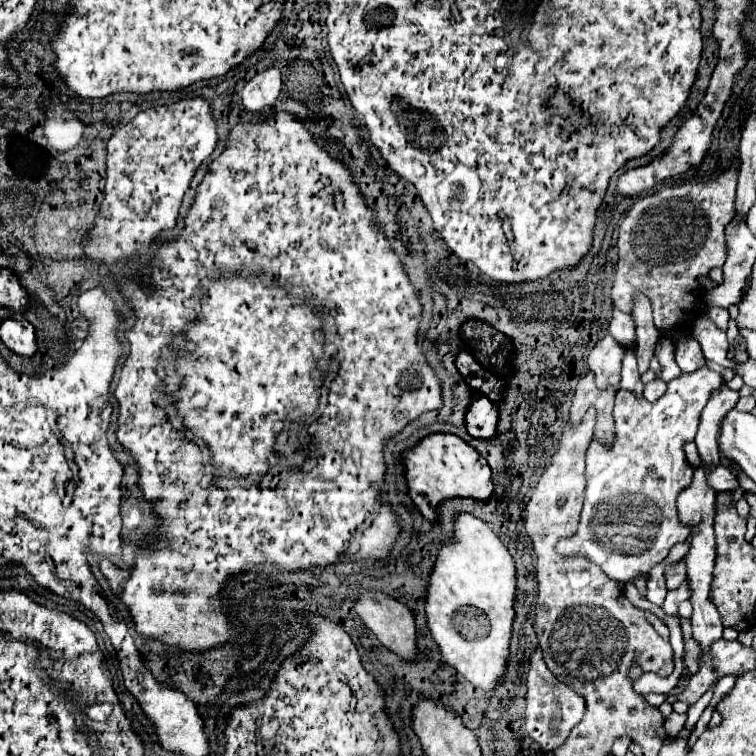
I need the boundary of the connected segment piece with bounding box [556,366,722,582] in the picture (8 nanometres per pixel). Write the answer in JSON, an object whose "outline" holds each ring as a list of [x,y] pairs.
{"outline":[[[706,366],[694,370],[694,372],[682,372],[678,378],[670,380],[668,382],[668,390],[662,398],[658,398],[656,402],[646,402],[646,400],[638,400],[632,392],[624,392],[624,390],[618,390],[616,394],[616,402],[614,402],[614,410],[612,410],[612,416],[614,416],[614,438],[610,444],[604,444],[600,440],[592,440],[592,444],[588,446],[588,454],[586,454],[586,496],[584,496],[584,508],[582,508],[582,516],[580,516],[580,524],[578,524],[578,532],[570,538],[562,538],[558,540],[556,544],[556,552],[560,556],[584,556],[588,558],[590,562],[598,564],[608,578],[612,580],[622,580],[622,582],[632,582],[632,578],[636,574],[646,574],[654,564],[662,562],[670,548],[676,544],[676,542],[684,542],[686,540],[686,528],[682,528],[682,524],[678,522],[678,510],[676,510],[676,496],[678,496],[678,490],[686,488],[690,484],[690,478],[692,478],[692,472],[694,468],[688,464],[686,456],[684,456],[684,442],[690,442],[694,440],[696,436],[696,428],[698,428],[698,420],[700,420],[700,412],[704,408],[704,404],[708,402],[710,398],[710,392],[714,392],[722,382],[722,376],[718,372],[710,372]]]}

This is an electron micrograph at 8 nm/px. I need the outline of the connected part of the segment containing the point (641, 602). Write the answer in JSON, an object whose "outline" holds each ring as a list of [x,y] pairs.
{"outline":[[[628,584],[628,586],[624,588],[624,594],[626,594],[626,598],[628,598],[634,606],[638,606],[638,608],[652,608],[652,606],[648,604],[648,600],[636,590],[634,584]]]}

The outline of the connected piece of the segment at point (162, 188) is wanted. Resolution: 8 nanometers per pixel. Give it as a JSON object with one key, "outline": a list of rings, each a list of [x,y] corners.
{"outline":[[[182,98],[176,104],[148,108],[140,112],[132,122],[118,128],[106,146],[108,154],[106,154],[104,200],[100,204],[94,226],[82,240],[84,254],[90,260],[102,262],[106,266],[114,266],[118,262],[126,262],[126,258],[146,254],[150,244],[160,232],[172,230],[176,226],[184,192],[188,190],[190,180],[196,174],[196,168],[216,148],[216,142],[218,142],[216,116],[204,98]]]}

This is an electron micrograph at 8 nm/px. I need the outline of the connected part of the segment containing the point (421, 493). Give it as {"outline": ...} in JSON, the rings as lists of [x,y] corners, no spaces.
{"outline":[[[438,432],[424,436],[412,448],[404,450],[402,466],[406,470],[408,496],[414,508],[428,520],[436,518],[436,506],[444,498],[468,496],[476,500],[488,500],[492,494],[488,462],[470,444],[466,444],[462,438],[454,434]]]}

